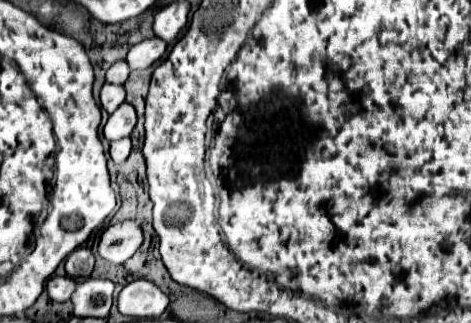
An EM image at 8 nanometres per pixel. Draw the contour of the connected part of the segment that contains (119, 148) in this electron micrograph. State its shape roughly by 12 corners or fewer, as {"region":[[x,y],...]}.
{"region":[[129,137],[113,141],[109,153],[117,165],[129,157]]}

